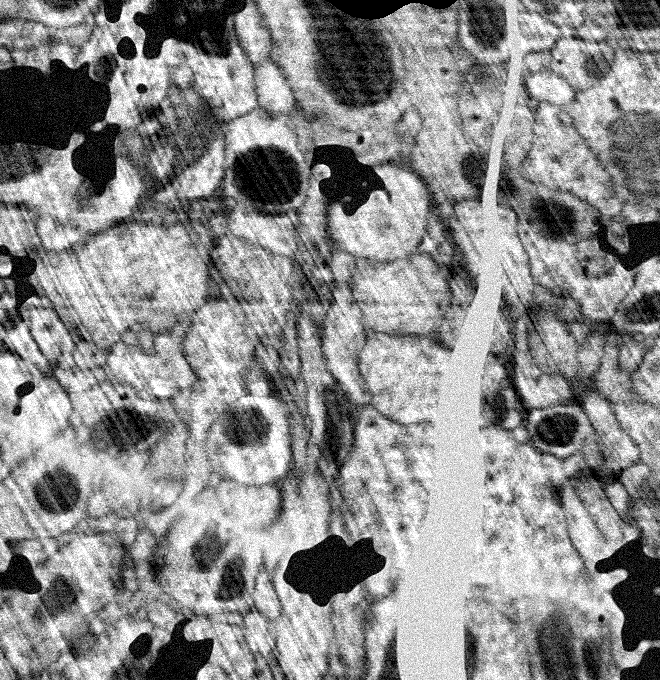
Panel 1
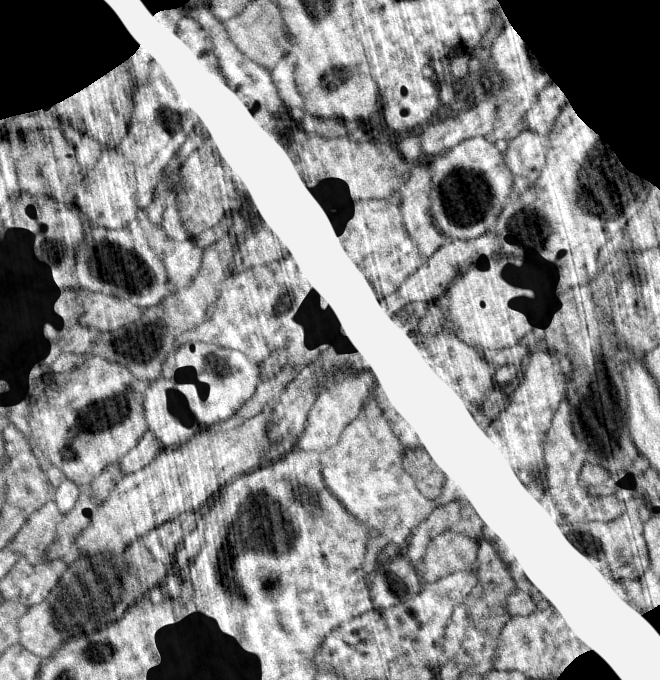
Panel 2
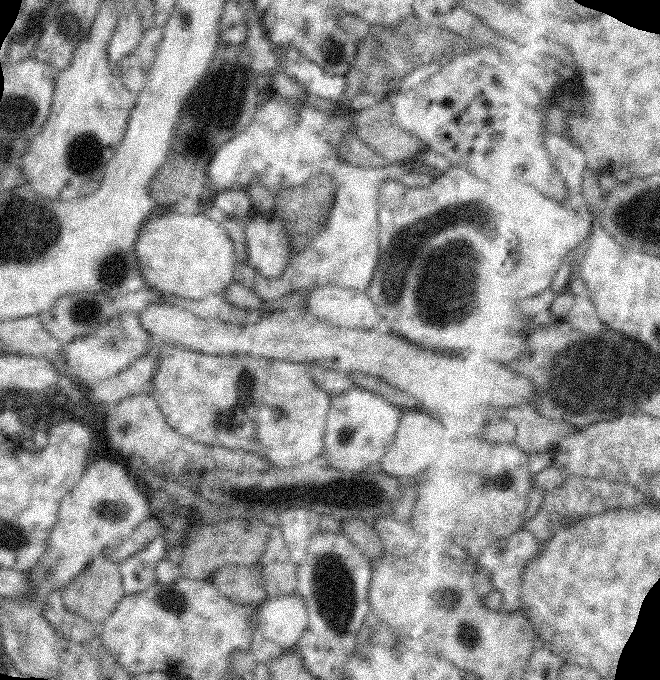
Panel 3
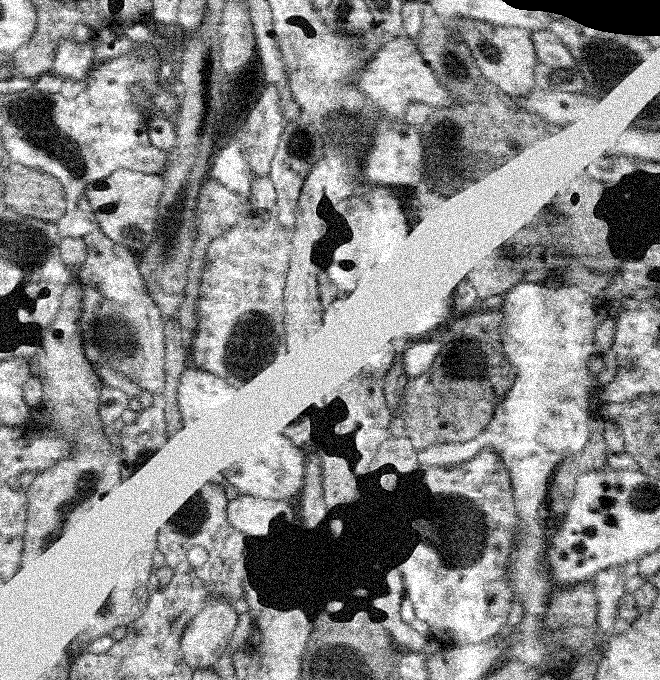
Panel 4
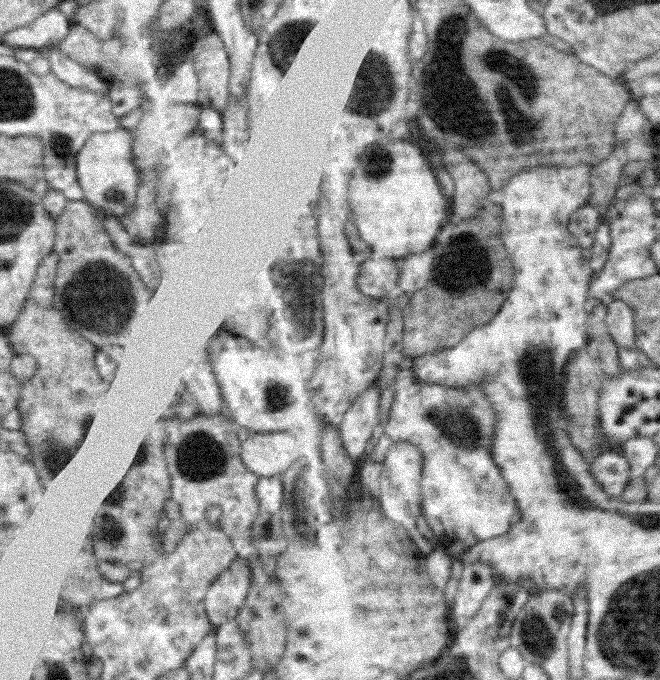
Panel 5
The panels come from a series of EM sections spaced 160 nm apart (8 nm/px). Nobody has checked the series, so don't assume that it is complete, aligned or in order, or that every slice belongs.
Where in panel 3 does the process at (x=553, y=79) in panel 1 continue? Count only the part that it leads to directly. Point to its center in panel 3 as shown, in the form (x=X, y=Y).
(x=127, y=32)

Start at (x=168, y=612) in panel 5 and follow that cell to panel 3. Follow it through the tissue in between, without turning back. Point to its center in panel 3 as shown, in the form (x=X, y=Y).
(x=505, y=559)

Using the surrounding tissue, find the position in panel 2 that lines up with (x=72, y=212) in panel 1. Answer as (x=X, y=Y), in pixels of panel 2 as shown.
(x=310, y=68)

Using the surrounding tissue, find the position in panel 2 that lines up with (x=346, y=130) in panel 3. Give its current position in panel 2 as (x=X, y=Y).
(x=456, y=540)

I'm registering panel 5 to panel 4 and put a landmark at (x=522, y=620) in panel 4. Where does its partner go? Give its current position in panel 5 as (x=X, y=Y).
(x=536, y=507)

